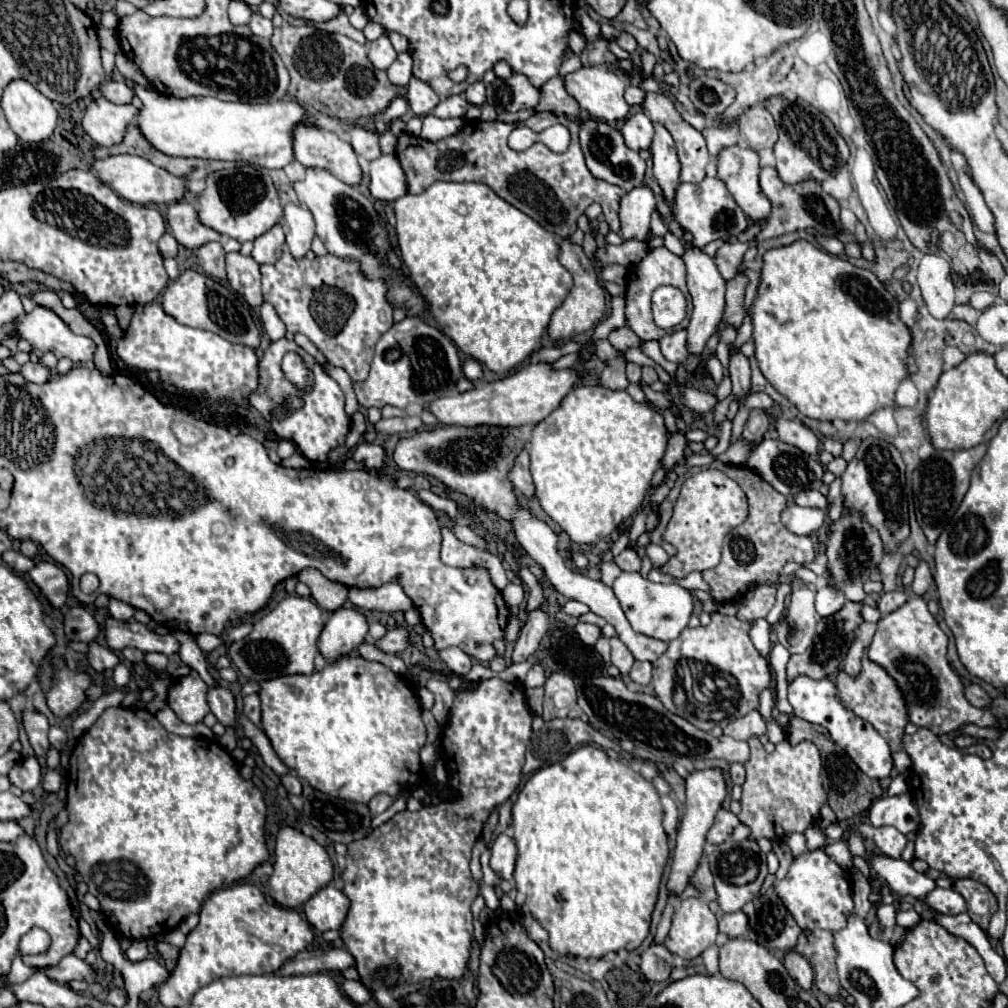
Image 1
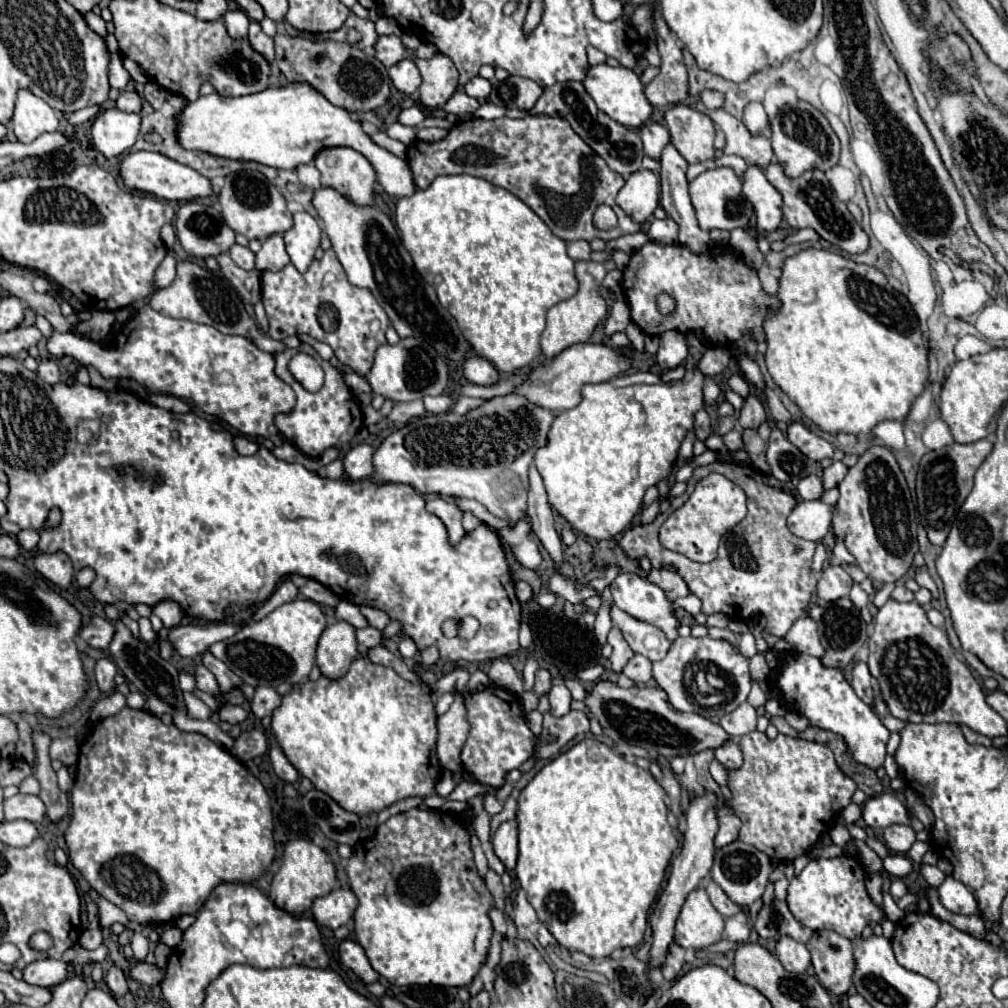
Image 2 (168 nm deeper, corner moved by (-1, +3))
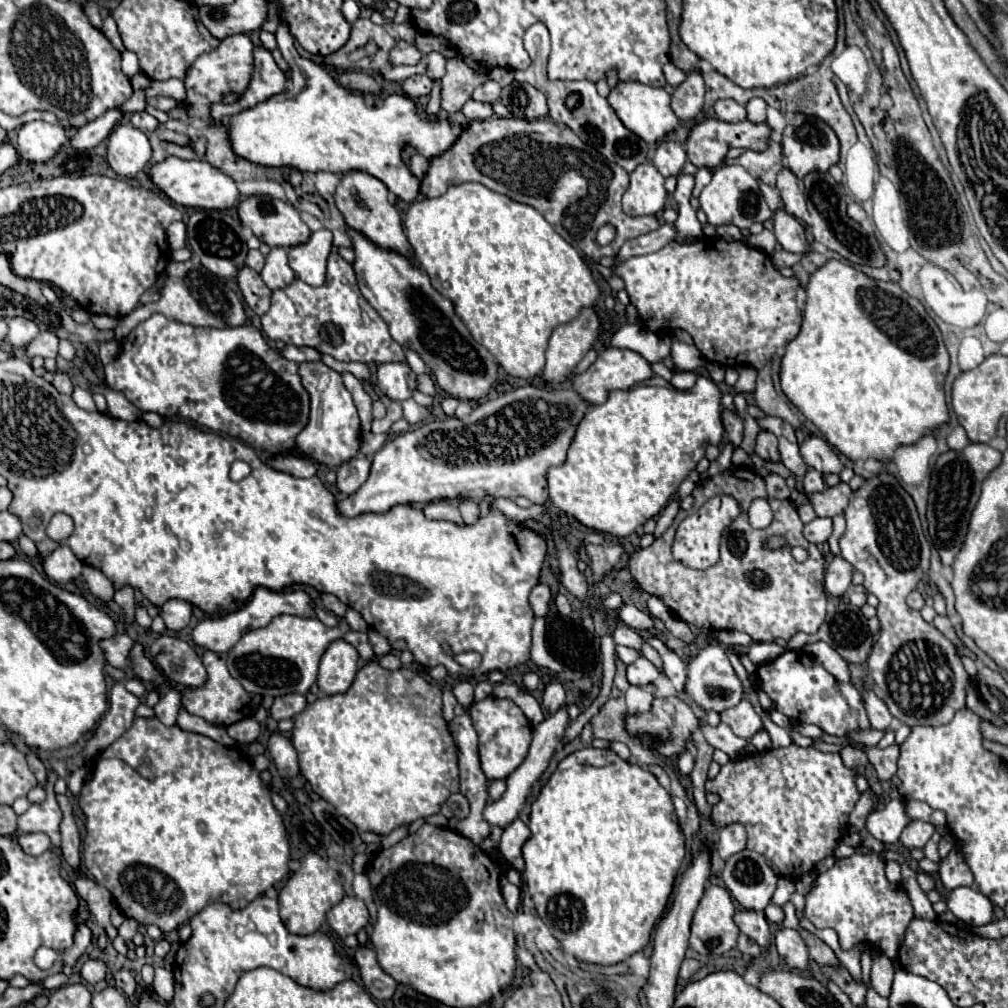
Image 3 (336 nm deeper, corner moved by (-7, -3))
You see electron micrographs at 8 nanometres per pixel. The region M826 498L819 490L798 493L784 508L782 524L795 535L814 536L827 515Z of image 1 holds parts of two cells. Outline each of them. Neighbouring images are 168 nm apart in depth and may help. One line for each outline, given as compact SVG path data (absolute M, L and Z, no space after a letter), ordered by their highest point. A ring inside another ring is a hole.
M809 490L798 493L791 501L811 509L826 509L829 504L826 498L819 490Z
M790 501L781 514L782 524L795 535L814 536L824 523L826 509L811 509Z

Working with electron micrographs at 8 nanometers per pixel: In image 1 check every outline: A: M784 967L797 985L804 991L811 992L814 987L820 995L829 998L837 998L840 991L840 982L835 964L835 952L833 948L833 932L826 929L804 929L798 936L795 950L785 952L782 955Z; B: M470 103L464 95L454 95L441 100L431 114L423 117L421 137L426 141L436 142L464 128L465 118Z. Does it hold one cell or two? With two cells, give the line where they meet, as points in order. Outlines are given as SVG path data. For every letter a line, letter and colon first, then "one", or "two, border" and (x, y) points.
A: two, border (794, 950), (799, 952), (811, 966), (814, 973), (814, 986)
B: two, border (431, 114), (439, 118), (455, 116), (464, 118)

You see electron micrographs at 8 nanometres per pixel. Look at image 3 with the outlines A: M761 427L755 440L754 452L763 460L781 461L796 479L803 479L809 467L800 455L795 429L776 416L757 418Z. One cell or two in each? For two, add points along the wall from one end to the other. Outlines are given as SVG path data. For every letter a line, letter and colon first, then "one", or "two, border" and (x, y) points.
A: two, border (761, 429), (767, 429), (777, 438), (777, 450), (780, 460)

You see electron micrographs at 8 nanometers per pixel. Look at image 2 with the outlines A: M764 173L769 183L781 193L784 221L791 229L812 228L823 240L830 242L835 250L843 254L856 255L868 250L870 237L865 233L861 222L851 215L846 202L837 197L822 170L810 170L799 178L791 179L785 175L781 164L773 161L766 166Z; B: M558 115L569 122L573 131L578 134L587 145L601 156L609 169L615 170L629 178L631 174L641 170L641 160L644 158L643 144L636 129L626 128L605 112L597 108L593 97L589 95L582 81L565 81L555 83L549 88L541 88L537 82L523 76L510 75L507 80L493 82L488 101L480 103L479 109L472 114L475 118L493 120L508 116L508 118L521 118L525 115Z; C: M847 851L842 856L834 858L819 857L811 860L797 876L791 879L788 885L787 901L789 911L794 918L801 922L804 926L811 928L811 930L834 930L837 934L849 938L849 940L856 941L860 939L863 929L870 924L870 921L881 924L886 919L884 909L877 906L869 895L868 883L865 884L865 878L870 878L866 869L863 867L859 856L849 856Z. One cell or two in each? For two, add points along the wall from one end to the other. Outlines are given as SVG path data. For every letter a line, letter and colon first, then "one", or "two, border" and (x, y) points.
A: one
B: two, border (543, 88), (533, 107), (528, 110), (505, 108), (487, 102)
C: one

